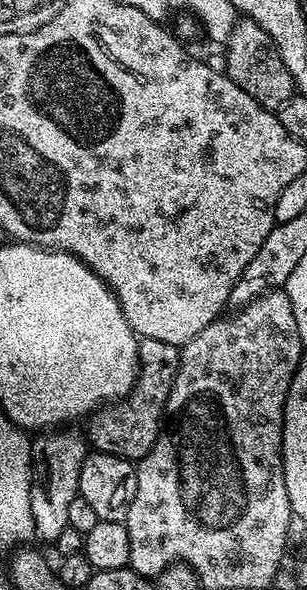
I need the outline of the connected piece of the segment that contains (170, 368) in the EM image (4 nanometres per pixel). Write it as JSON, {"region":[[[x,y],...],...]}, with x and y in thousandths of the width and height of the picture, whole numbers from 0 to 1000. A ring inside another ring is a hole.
{"region":[[[466,573],[453,578],[456,586],[456,629],[443,639],[443,651],[430,663],[397,678],[375,680],[316,697],[296,707],[280,746],[309,764],[342,766],[394,773],[404,780],[453,783],[469,778],[476,768],[502,756],[502,749],[521,739],[528,720],[541,707],[534,690],[554,675],[554,661],[567,654],[567,641],[580,634],[586,619],[586,590],[554,580],[515,580],[515,573]]]}

